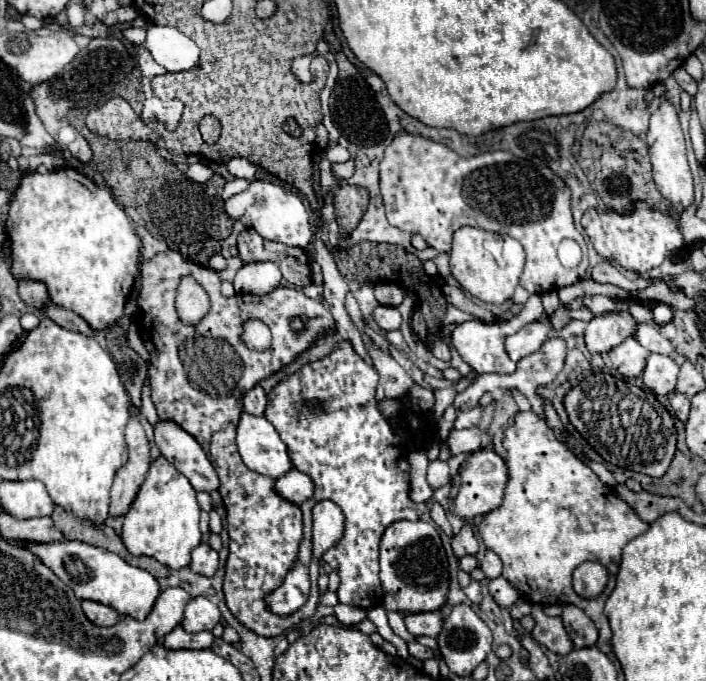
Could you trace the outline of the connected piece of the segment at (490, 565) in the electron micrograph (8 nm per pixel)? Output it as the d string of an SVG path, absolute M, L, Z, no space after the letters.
M487 549L485 559L481 561L481 569L483 569L483 573L487 575L487 579L499 577L499 575L501 575L501 561L499 561L499 557L497 557L493 551Z

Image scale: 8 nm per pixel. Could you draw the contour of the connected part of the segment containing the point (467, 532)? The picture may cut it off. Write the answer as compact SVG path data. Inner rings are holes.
M465 521L463 529L453 537L453 551L461 559L463 555L475 555L477 549L479 549L479 541L475 539L473 525L469 521Z

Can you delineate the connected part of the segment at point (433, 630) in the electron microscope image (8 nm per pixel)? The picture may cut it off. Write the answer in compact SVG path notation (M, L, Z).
M415 613L415 615L405 615L405 625L407 629L417 637L417 635L427 635L427 637L437 637L439 629L443 629L443 617L441 613Z

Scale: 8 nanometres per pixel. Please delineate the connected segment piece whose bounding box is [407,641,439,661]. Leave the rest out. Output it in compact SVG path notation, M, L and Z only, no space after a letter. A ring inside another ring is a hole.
M411 641L411 643L407 643L407 645L409 645L409 653L411 653L415 659L419 659L419 661L425 661L425 659L431 659L431 657L437 657L437 659L439 659L439 655L433 653L433 649L429 649L429 647L425 647L425 645L419 645L417 641Z

